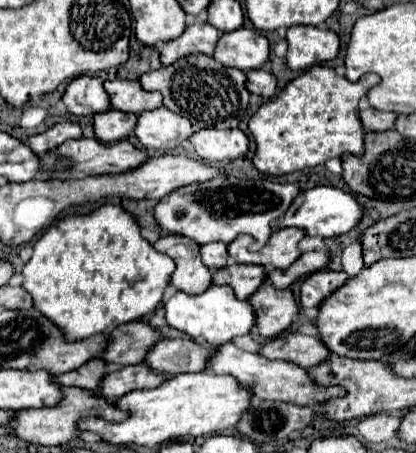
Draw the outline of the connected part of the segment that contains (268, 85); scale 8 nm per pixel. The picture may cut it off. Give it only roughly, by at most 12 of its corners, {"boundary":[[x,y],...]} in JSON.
{"boundary":[[260,68],[248,72],[246,88],[252,94],[276,96],[276,78]]}

